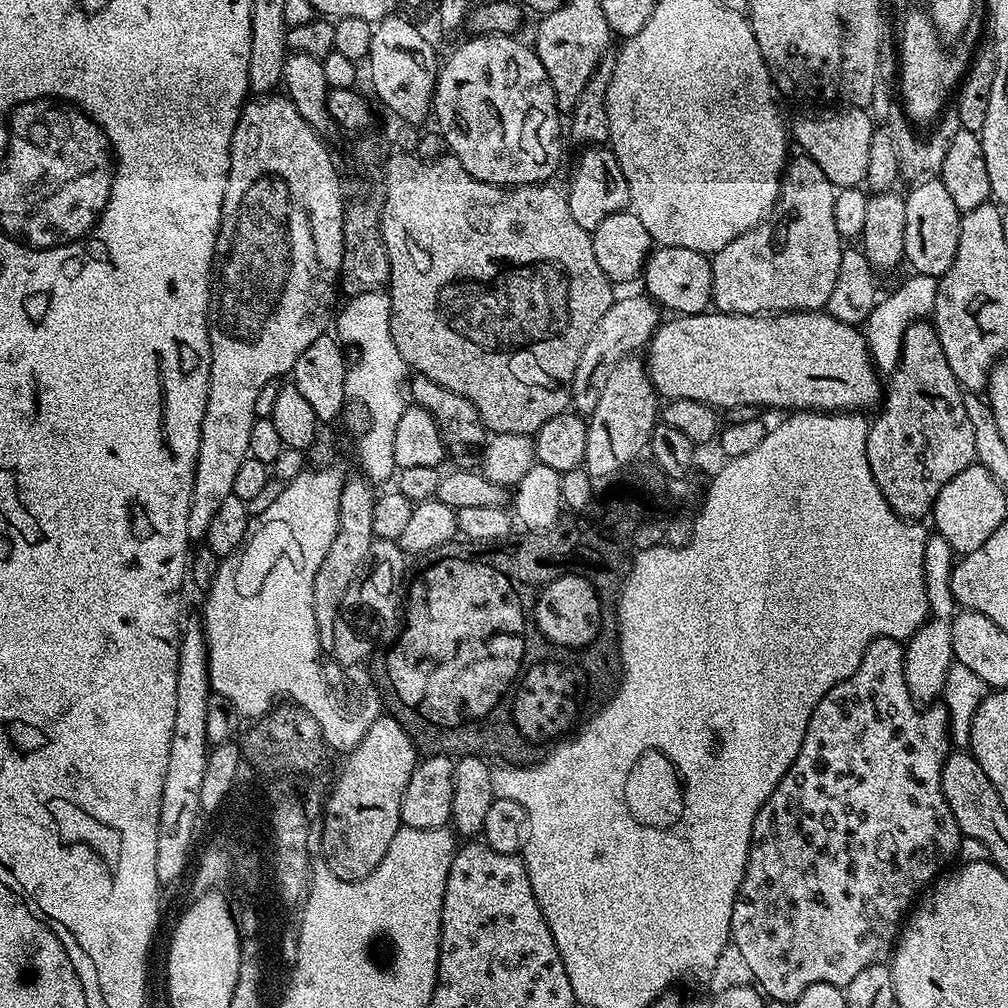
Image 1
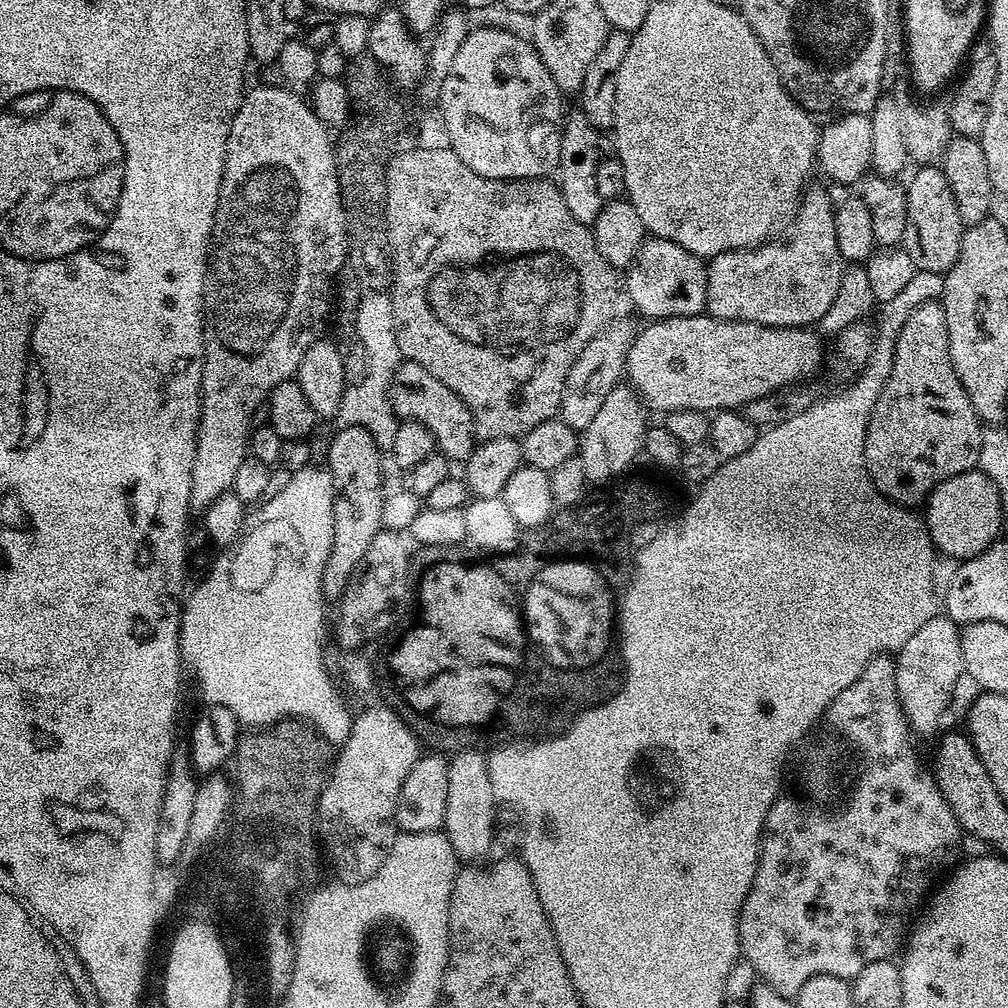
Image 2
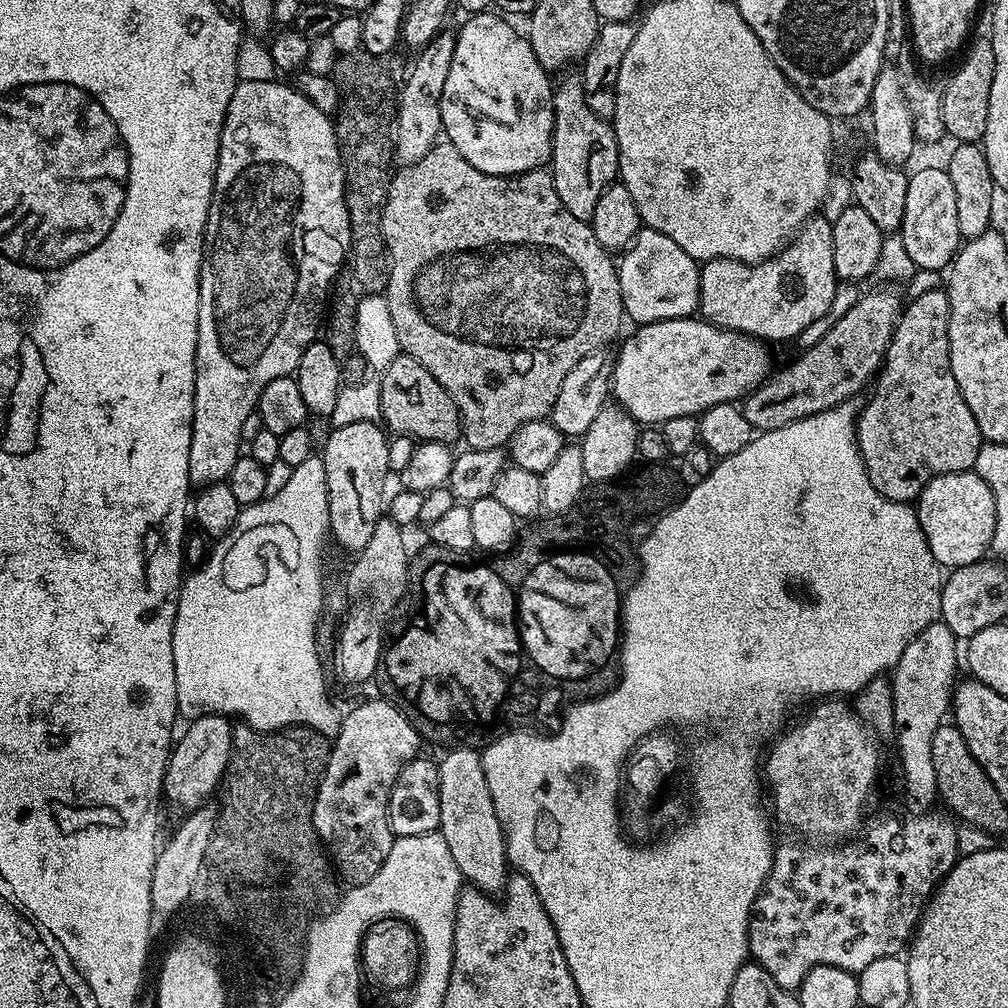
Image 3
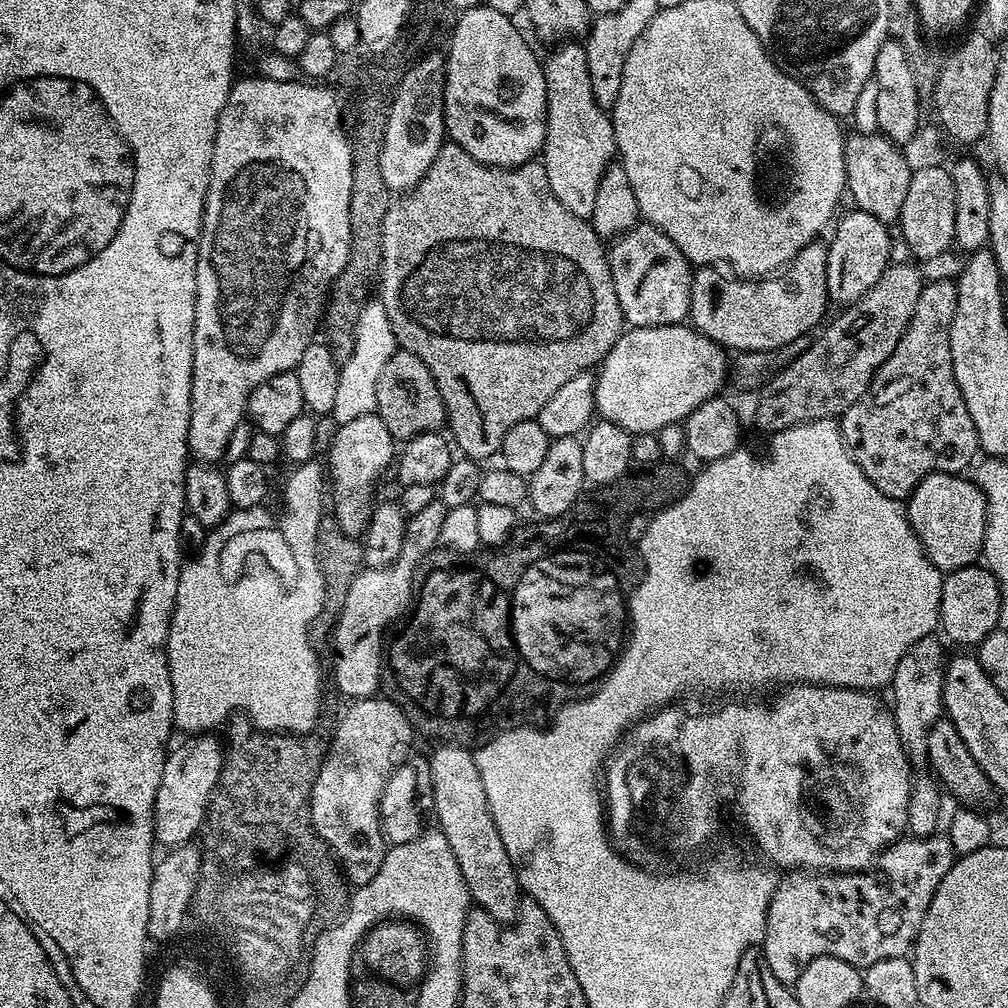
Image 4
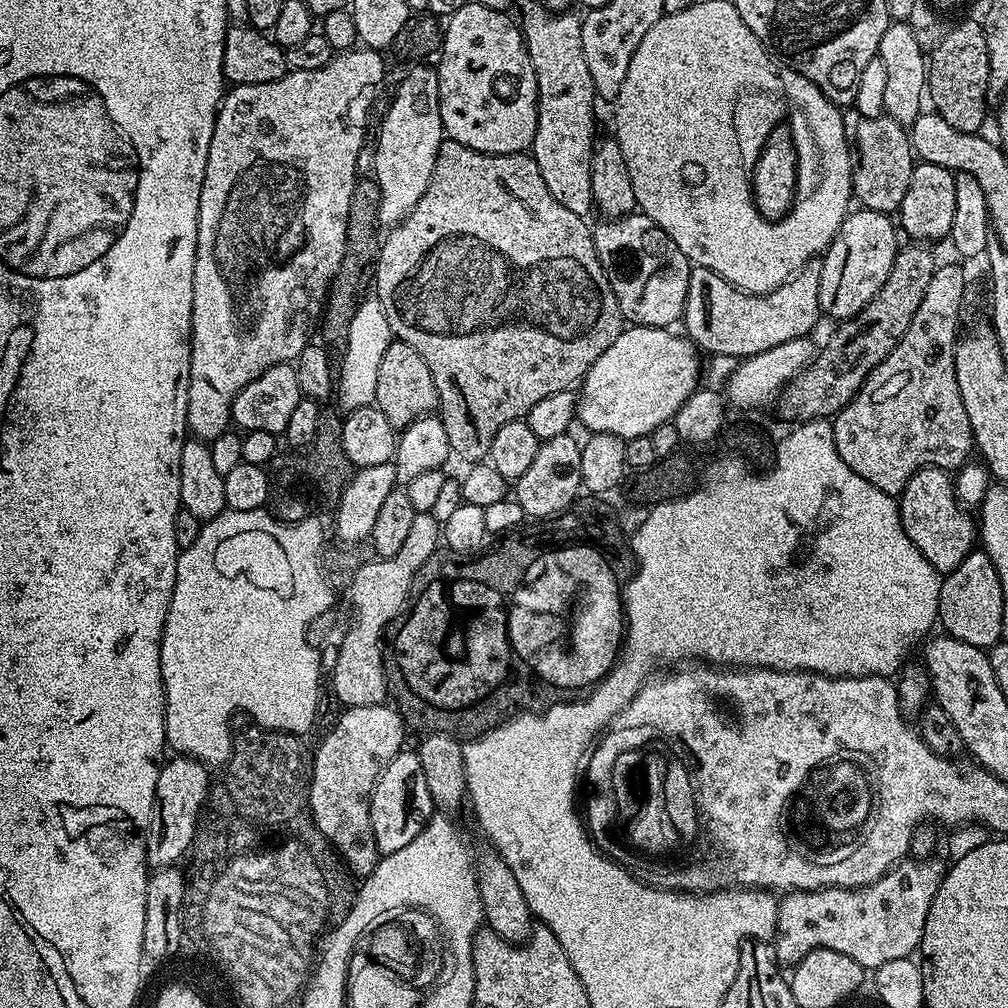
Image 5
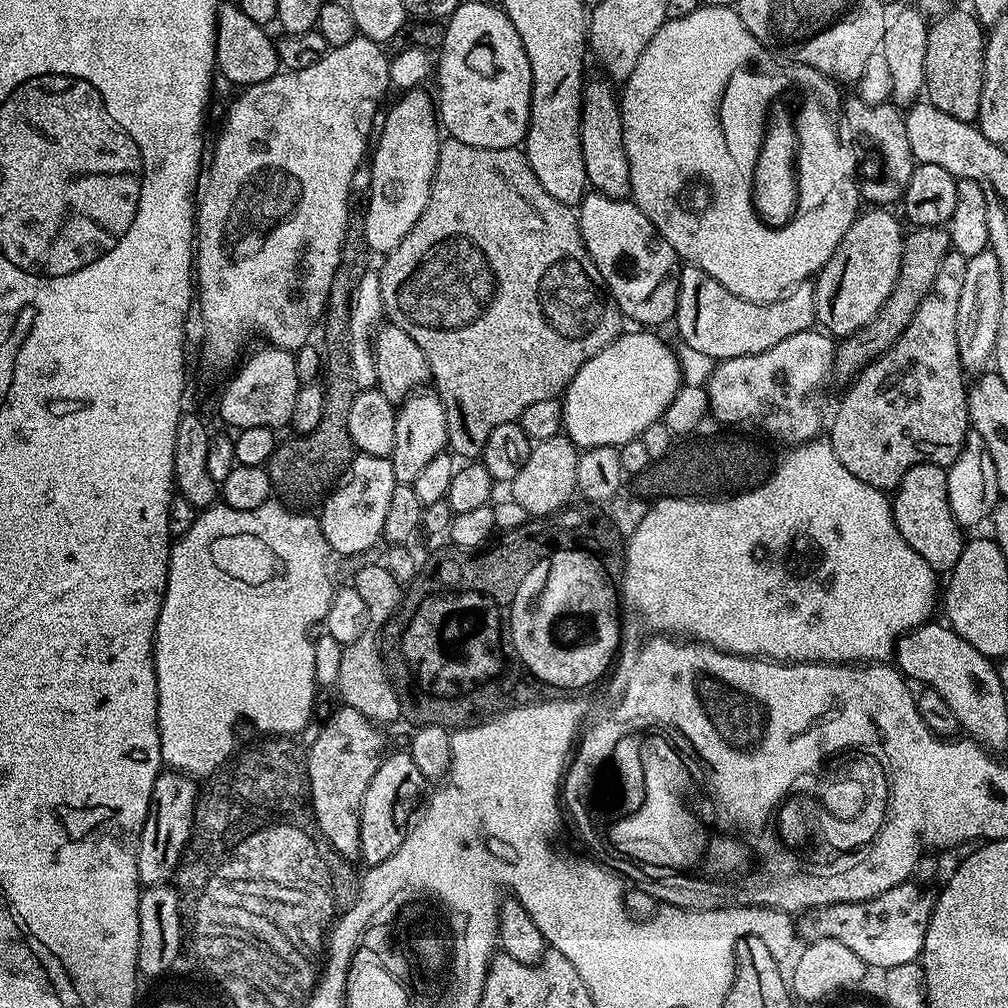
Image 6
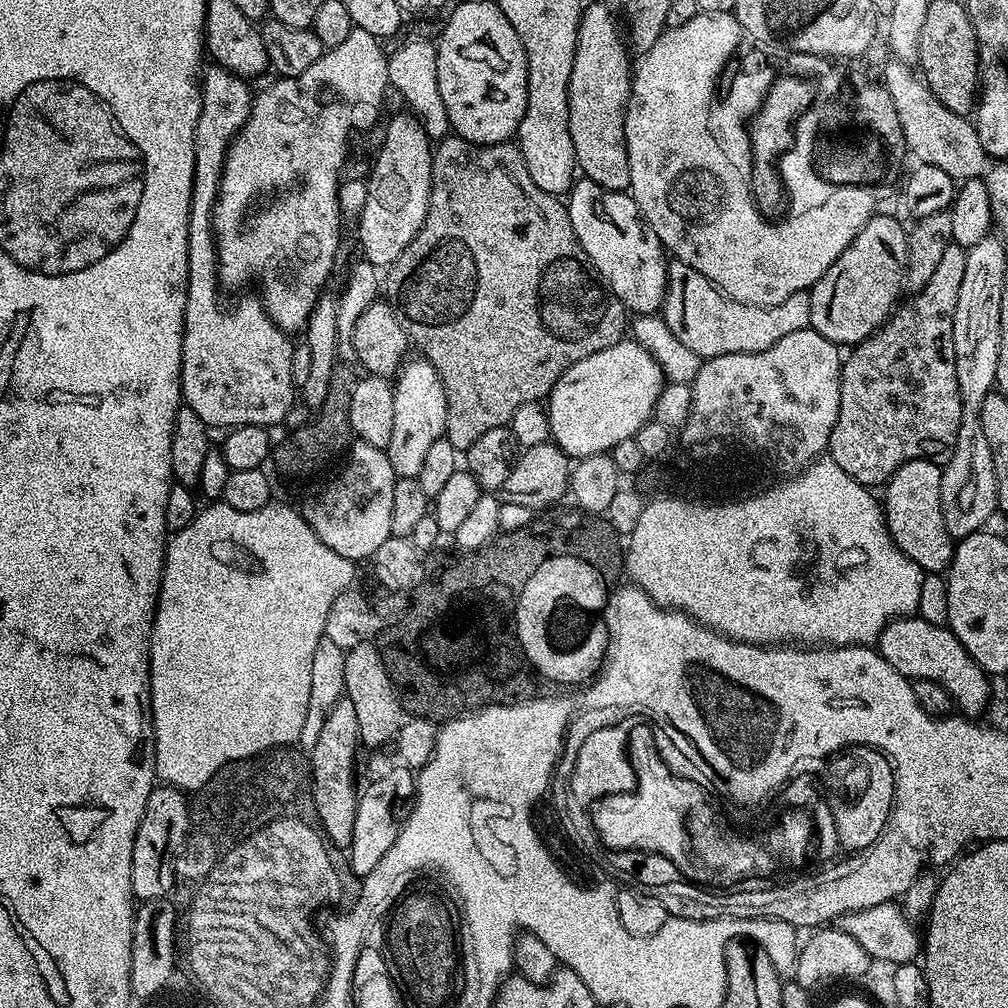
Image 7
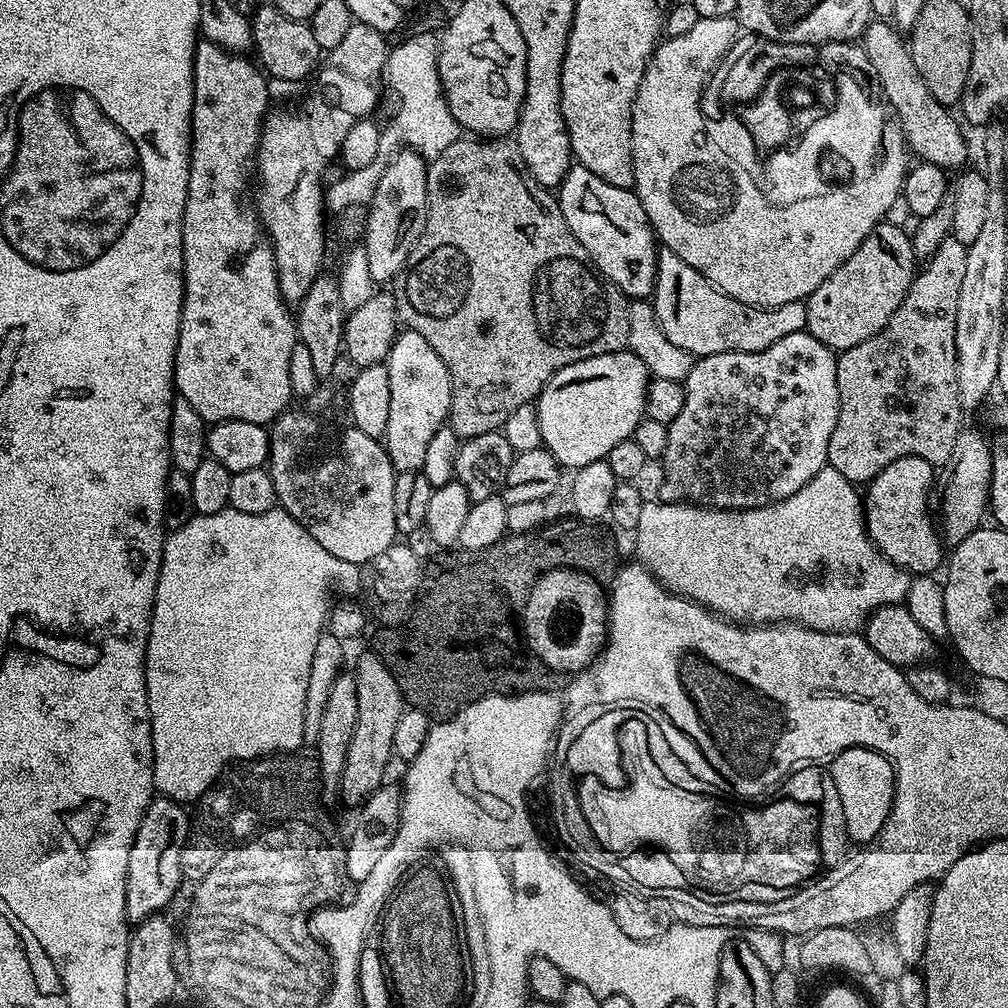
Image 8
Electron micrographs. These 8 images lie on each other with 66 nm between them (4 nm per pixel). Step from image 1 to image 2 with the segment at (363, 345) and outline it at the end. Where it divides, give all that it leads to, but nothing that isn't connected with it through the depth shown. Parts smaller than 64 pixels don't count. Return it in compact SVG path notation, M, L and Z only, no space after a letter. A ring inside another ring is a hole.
M372 292L358 306L356 311L356 319L354 321L354 333L360 339L360 344L364 347L364 352L368 355L368 360L372 365L369 366L369 376L365 380L360 380L357 384L349 383L344 389L344 397L342 398L342 406L340 407L340 416L352 422L362 422L366 431L374 438L374 442L381 450L391 449L394 438L396 437L396 429L398 427L398 417L392 410L392 401L388 399L388 389L392 382L392 374L397 366L402 362L400 351L398 350L398 342L394 334L394 310L392 309L392 298L388 292Z

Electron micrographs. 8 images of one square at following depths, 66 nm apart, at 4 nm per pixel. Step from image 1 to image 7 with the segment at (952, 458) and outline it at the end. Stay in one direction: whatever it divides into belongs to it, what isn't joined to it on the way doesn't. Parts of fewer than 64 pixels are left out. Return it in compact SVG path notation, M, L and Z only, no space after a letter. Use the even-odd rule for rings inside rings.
M949 244L943 251L943 257L939 260L939 265L935 268L935 273L931 275L930 282L926 283L924 289L915 293L911 297L909 304L901 303L899 307L893 311L888 317L886 323L879 330L872 333L871 336L865 338L863 344L857 344L851 349L852 352L847 353L846 359L843 361L840 370L840 405L838 406L838 418L834 422L834 430L828 439L826 449L827 455L838 466L842 466L842 470L846 470L846 474L850 474L850 478L854 478L859 484L865 486L883 486L887 484L898 469L906 462L911 460L935 460L944 462L948 460L952 453L952 447L955 439L958 438L958 428L960 419L962 418L962 402L960 401L958 388L958 375L955 373L955 352L954 352L954 310L958 303L958 292L961 289L962 278L965 277L967 251L958 244Z

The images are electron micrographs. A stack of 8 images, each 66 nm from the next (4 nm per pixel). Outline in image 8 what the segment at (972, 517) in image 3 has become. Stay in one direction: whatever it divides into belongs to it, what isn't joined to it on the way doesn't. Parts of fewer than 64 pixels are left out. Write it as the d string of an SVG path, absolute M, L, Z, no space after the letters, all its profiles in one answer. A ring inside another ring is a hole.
M907 456L890 462L868 481L864 501L864 523L868 525L868 539L876 543L876 549L890 562L904 568L910 574L935 573L936 567L946 560L946 548L938 531L937 521L932 521L928 509L928 495L932 492L934 465L926 458Z

